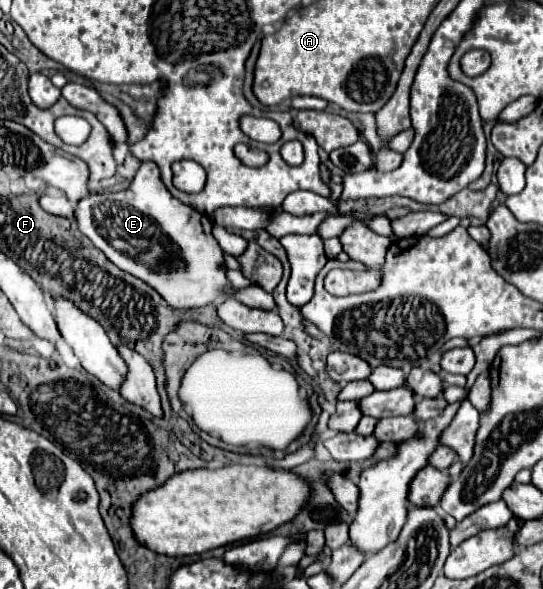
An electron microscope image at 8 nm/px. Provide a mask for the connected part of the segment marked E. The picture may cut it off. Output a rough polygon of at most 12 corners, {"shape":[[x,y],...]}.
{"shape":[[143,161],[75,219],[175,309],[233,289],[211,219]]}

